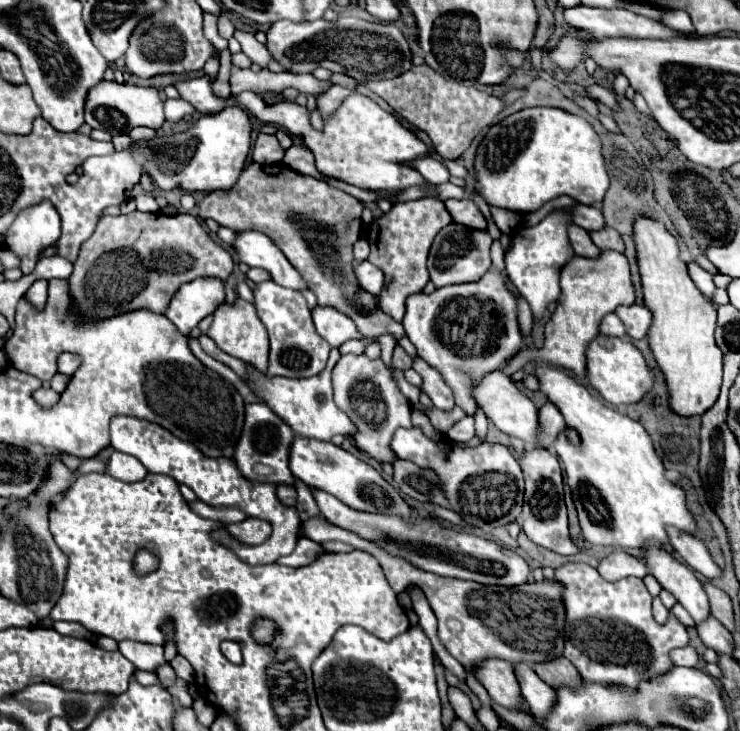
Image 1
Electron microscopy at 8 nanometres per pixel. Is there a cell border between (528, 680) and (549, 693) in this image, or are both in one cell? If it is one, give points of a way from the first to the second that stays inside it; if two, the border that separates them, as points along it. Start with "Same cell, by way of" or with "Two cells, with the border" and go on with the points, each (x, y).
Same cell, by way of (539, 687)

